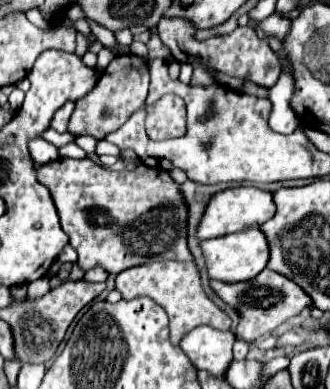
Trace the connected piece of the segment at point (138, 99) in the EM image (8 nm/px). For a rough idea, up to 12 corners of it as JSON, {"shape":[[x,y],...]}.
{"shape":[[113,57],[67,133],[105,139],[145,105],[149,67]]}

